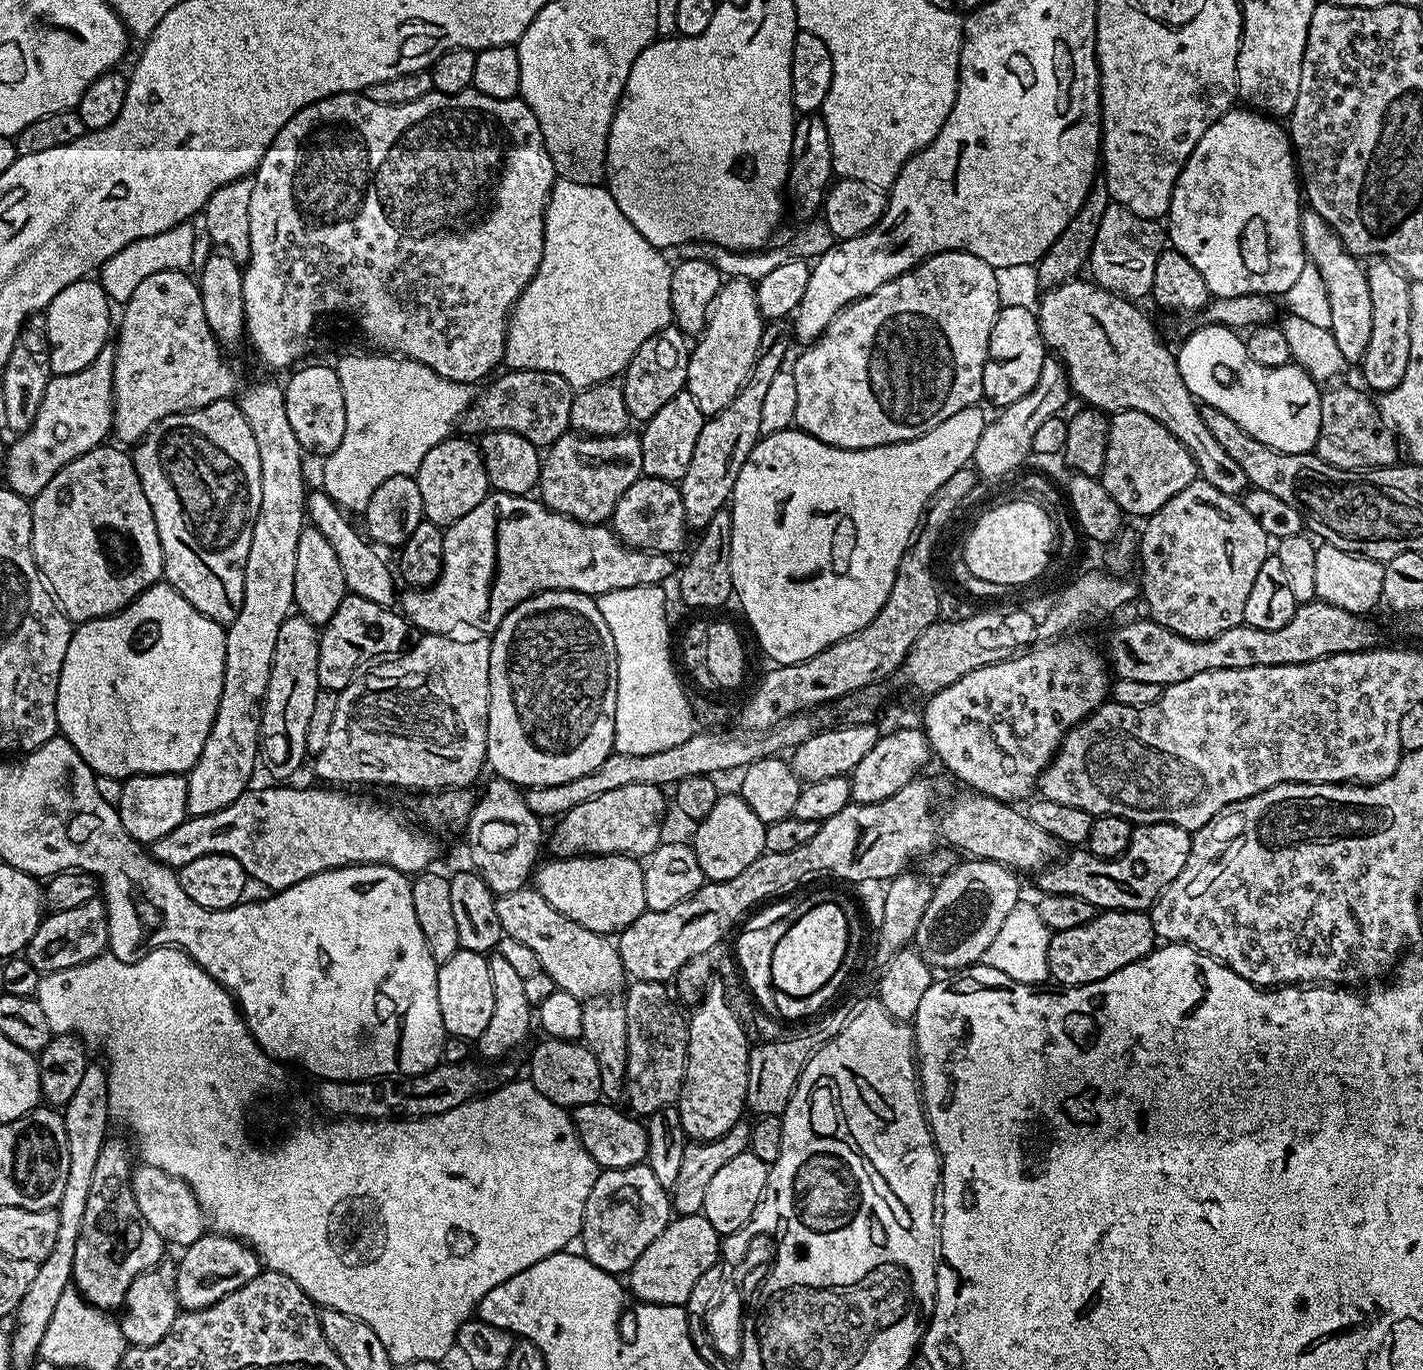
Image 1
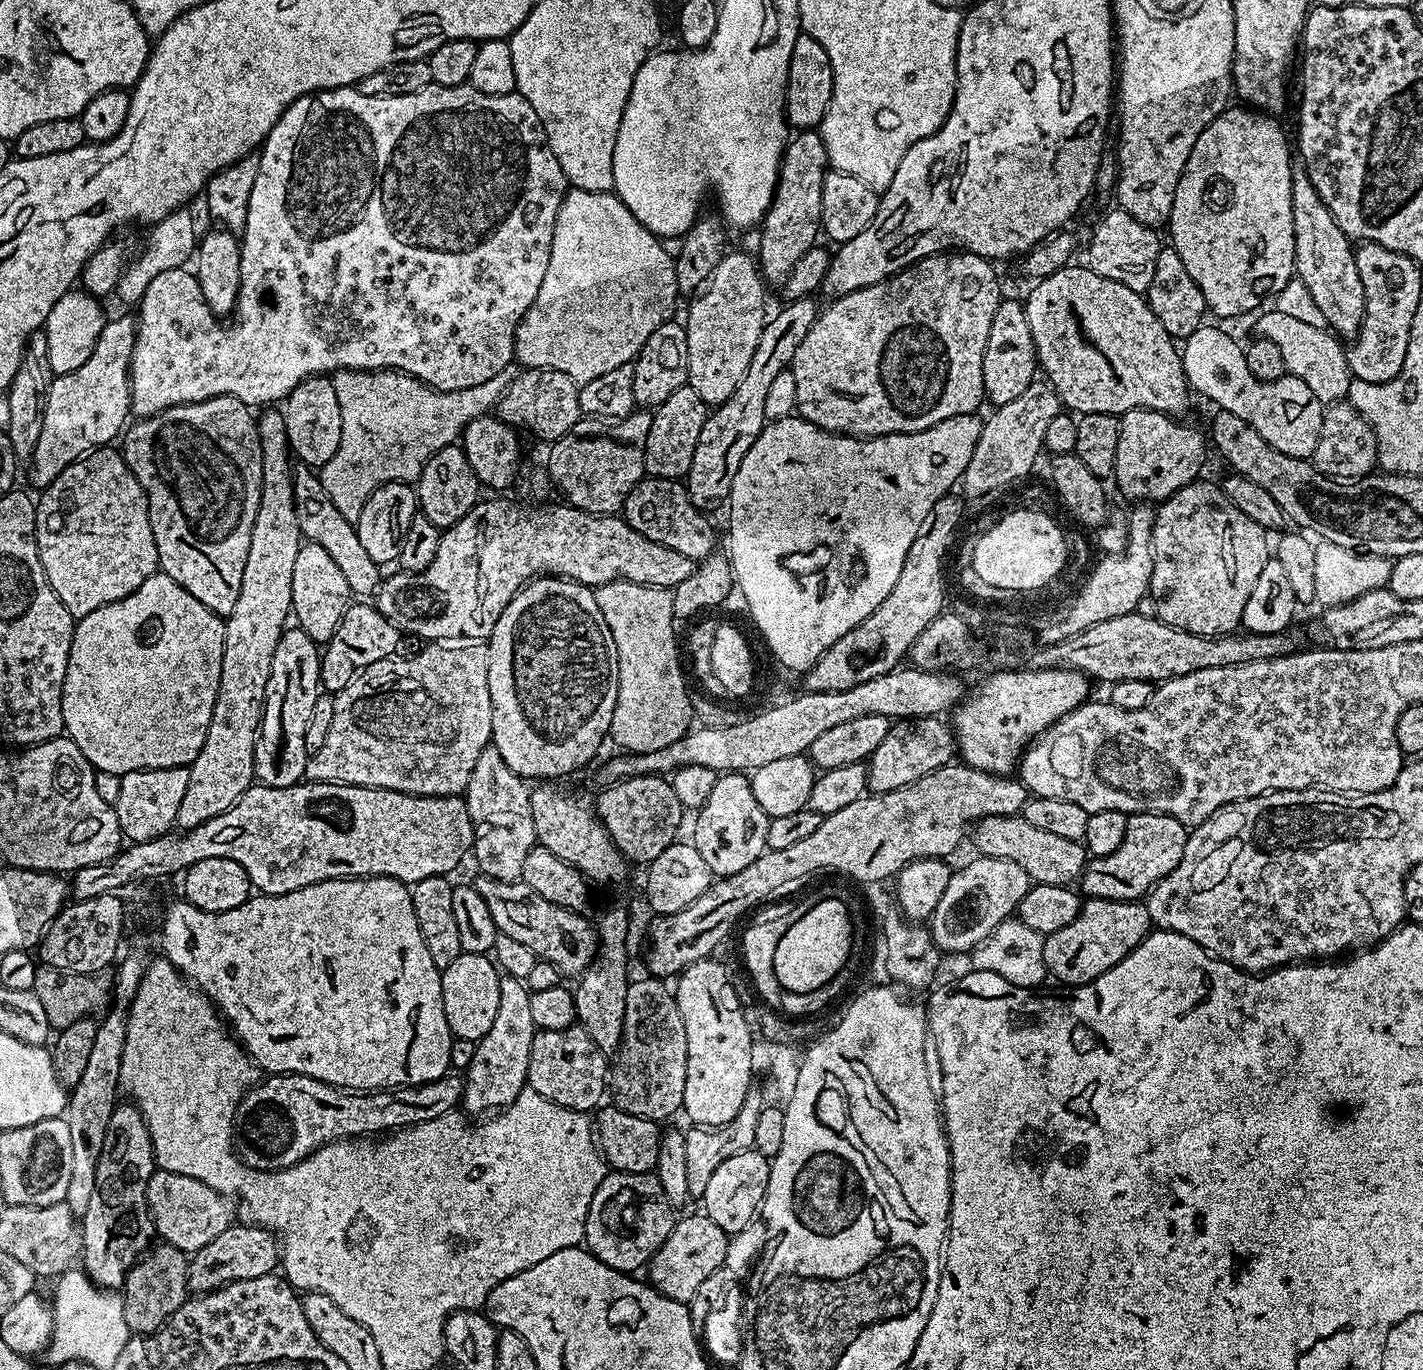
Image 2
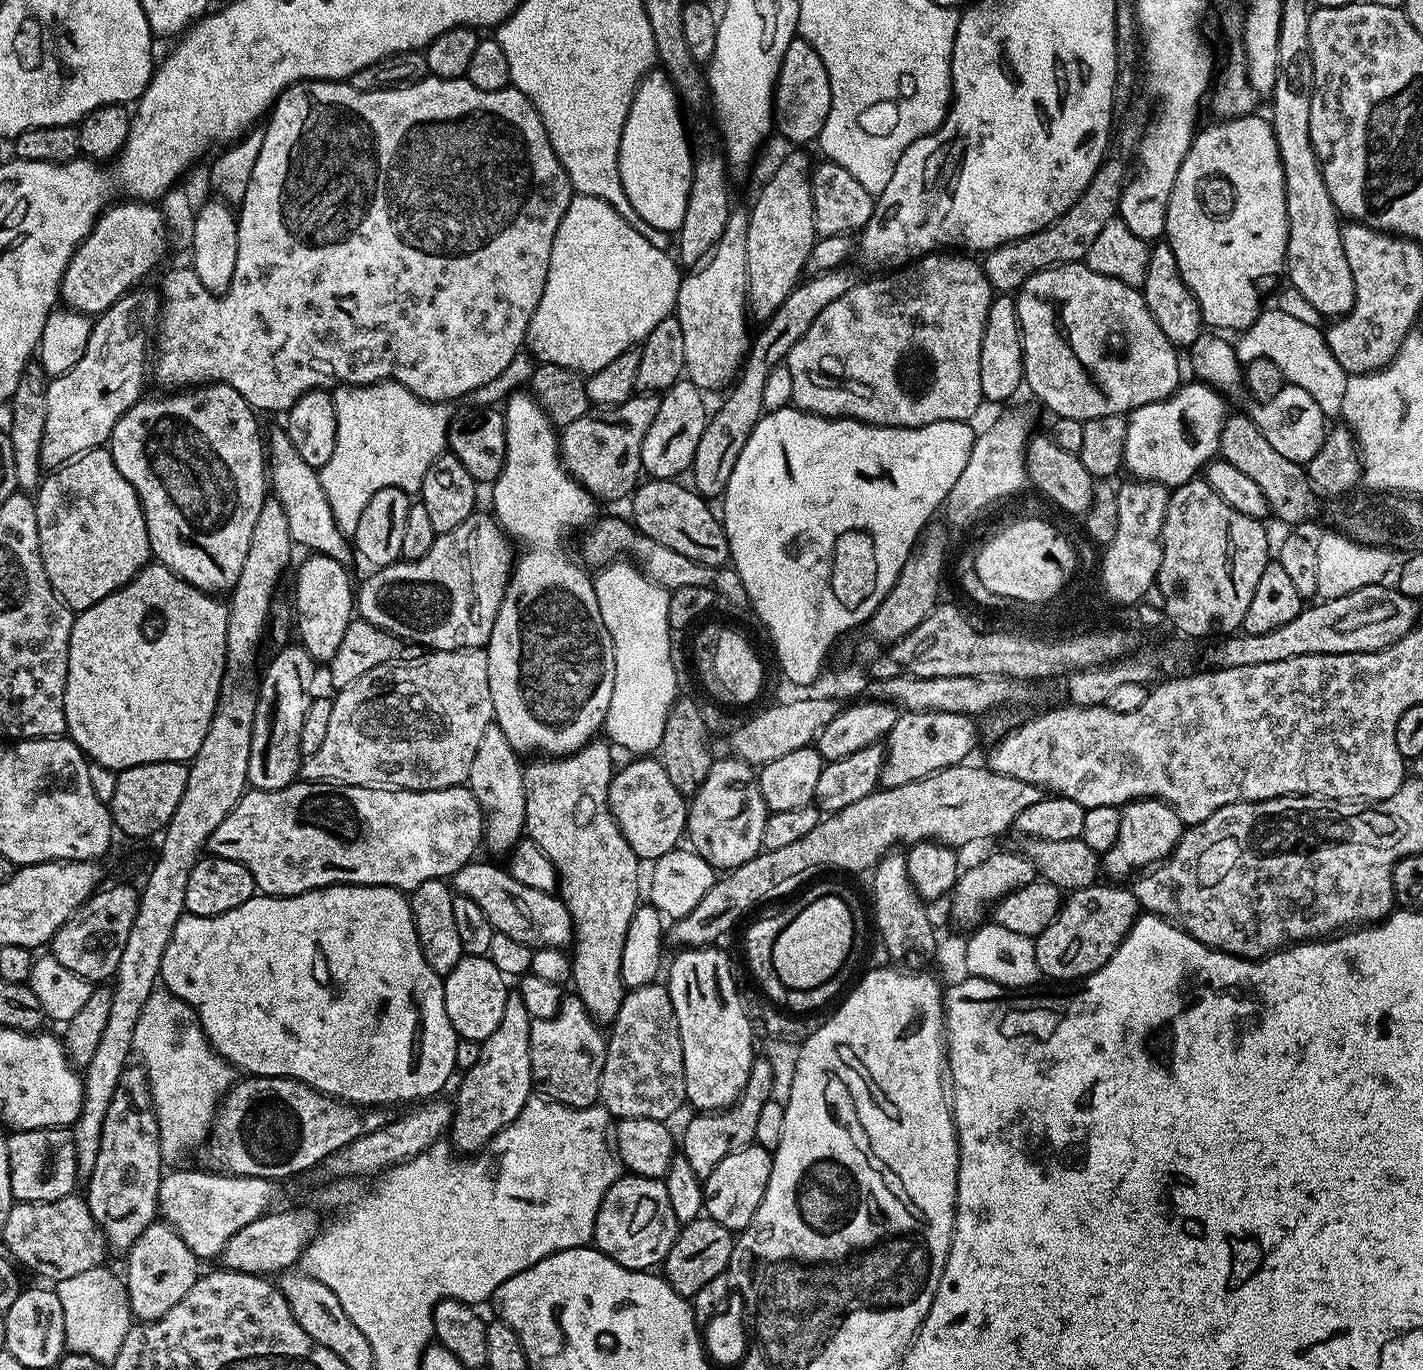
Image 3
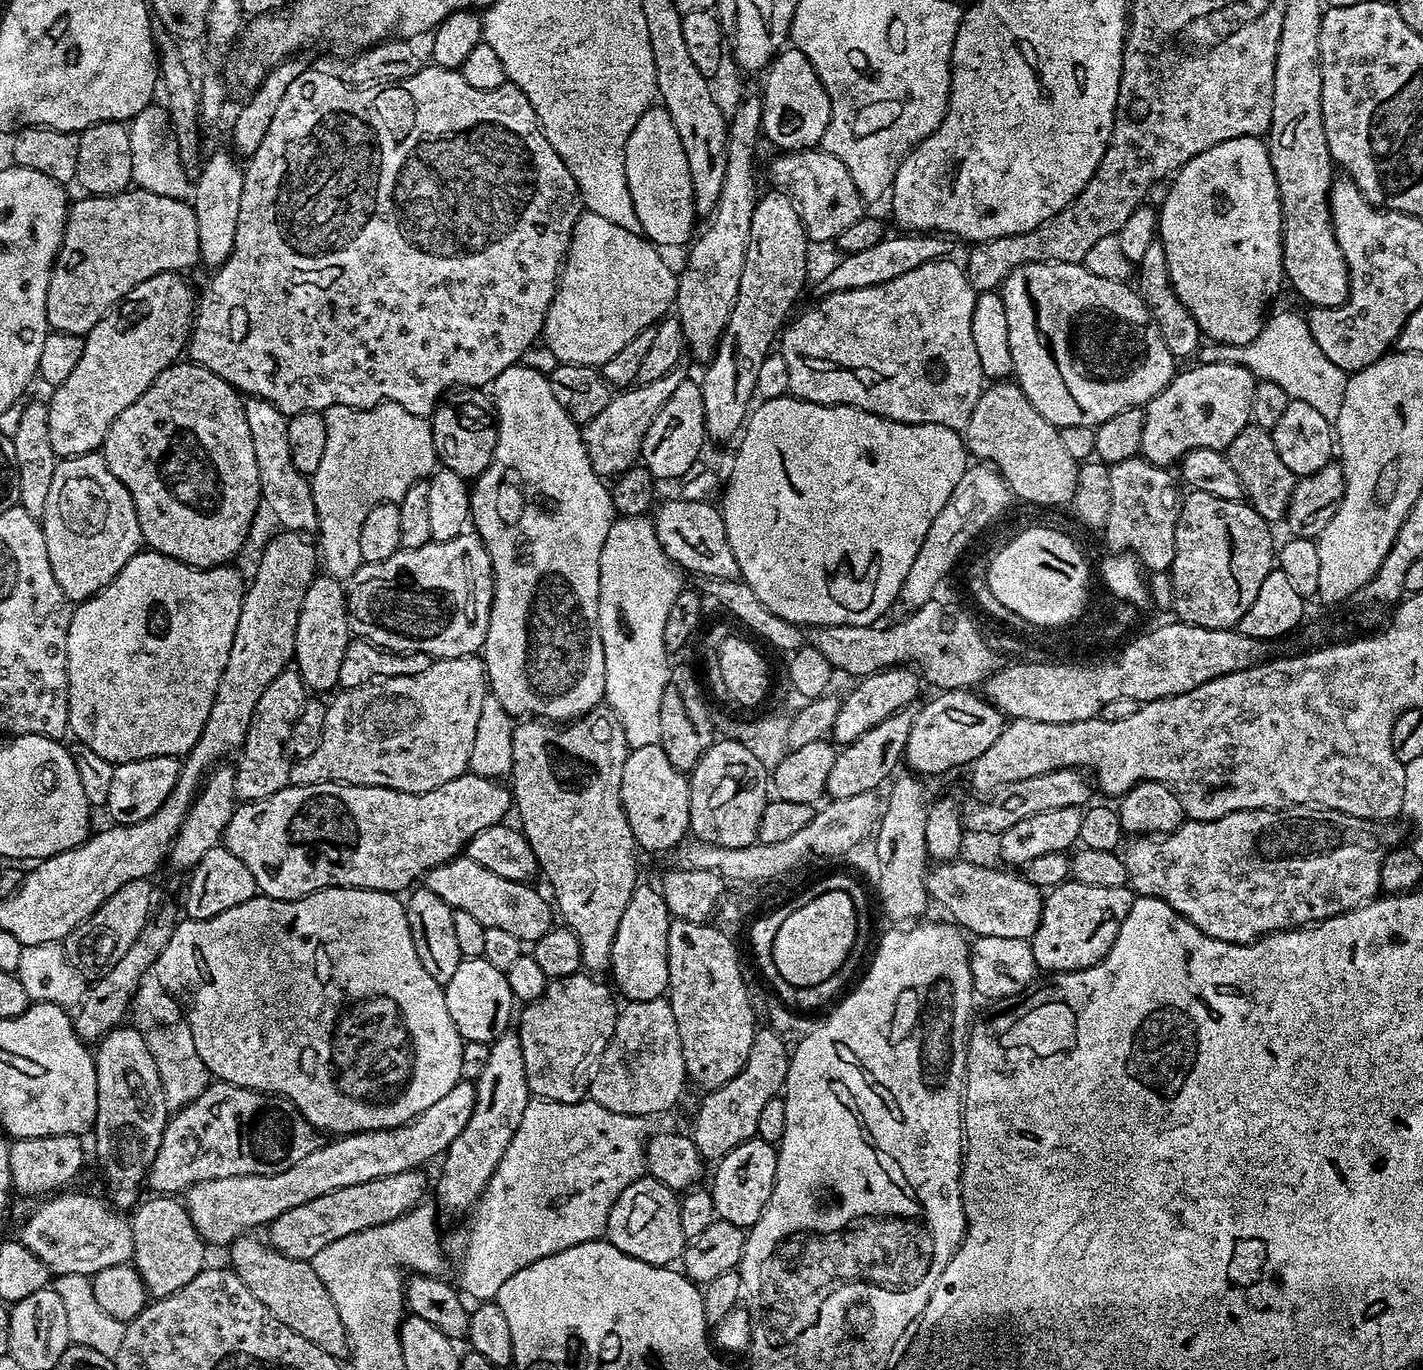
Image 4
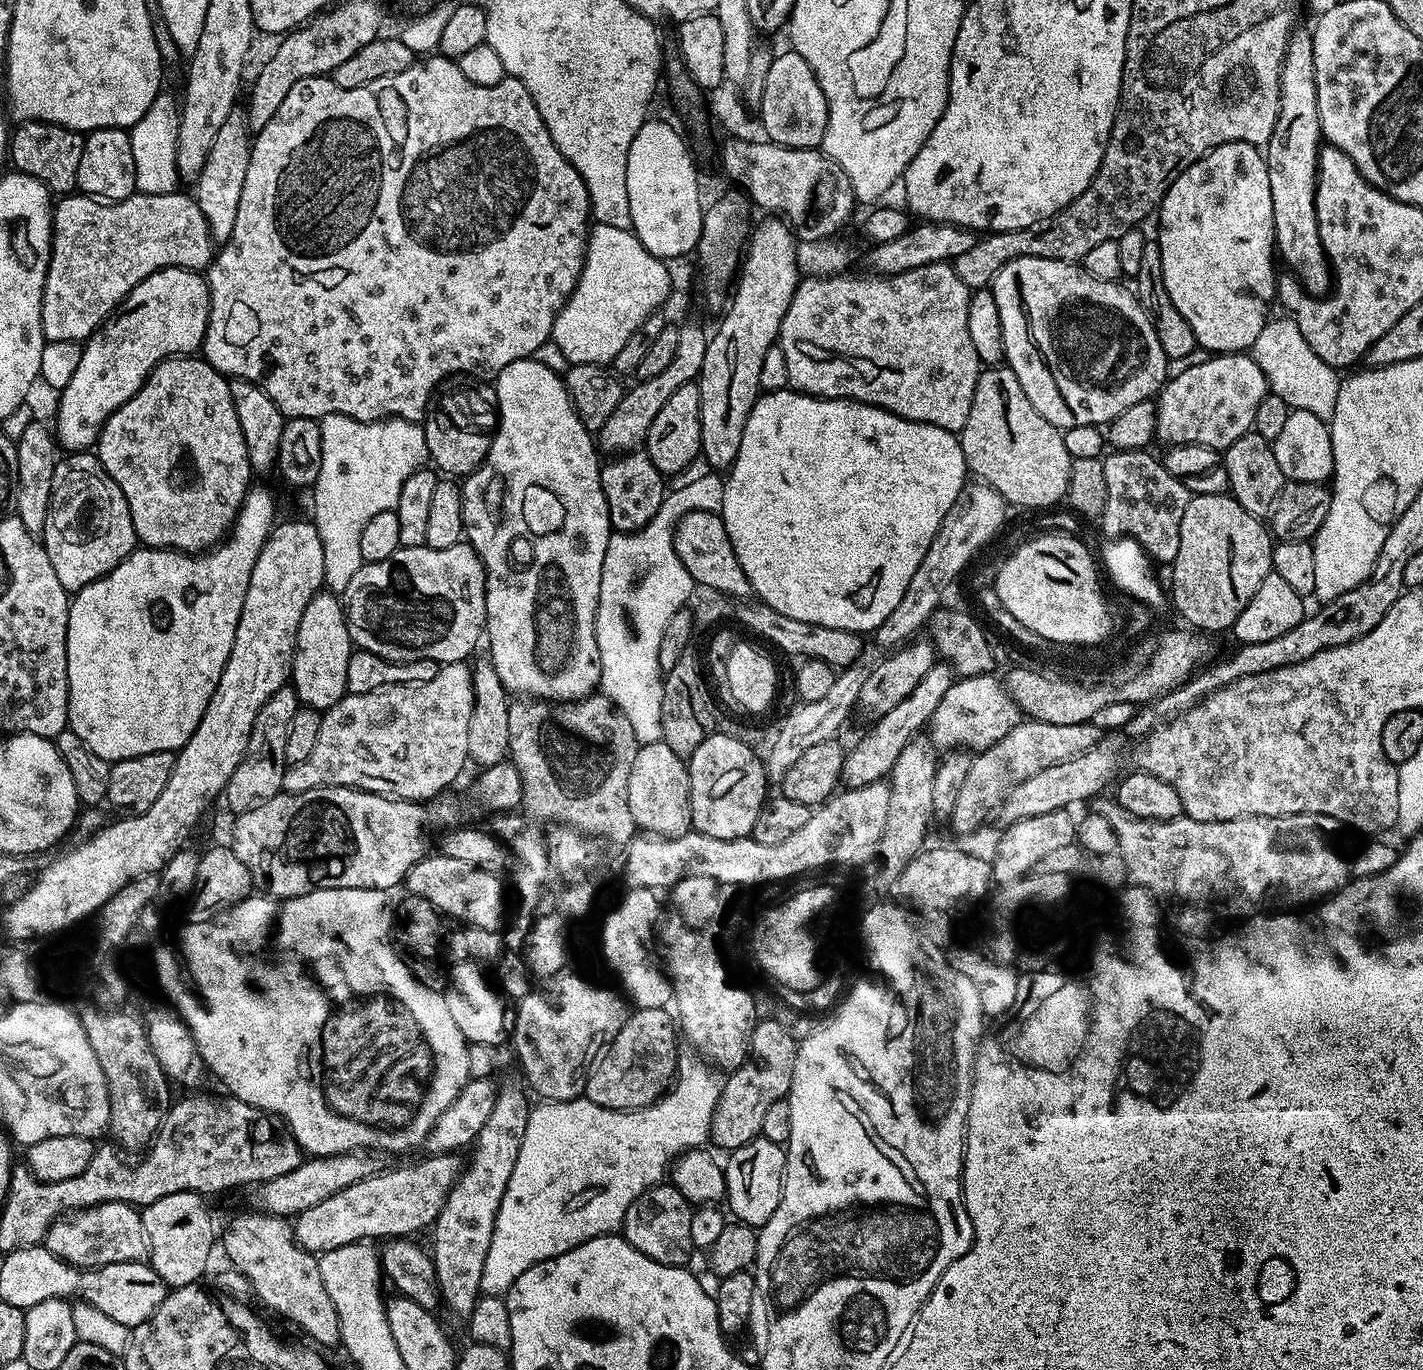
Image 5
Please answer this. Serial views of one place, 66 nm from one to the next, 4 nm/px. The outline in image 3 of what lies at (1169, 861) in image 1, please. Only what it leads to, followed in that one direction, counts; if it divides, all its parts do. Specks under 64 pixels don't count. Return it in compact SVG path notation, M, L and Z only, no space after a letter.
M1131 800L1120 808L1122 823L1118 825L1118 842L1110 851L1103 853L1102 864L1113 881L1124 882L1128 875L1147 870L1168 859L1176 851L1178 842L1184 837L1184 819L1165 800Z

